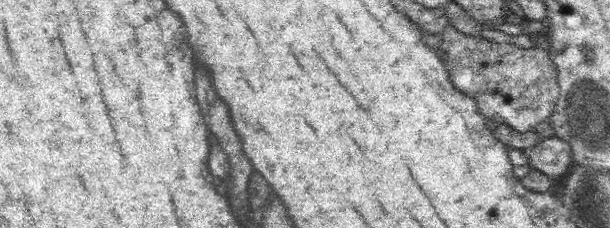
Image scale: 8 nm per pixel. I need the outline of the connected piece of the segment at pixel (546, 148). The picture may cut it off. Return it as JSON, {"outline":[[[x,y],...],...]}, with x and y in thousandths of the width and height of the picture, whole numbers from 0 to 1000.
{"outline":[[[911,592],[887,605],[869,667],[870,741],[884,746],[902,781],[921,768],[936,724],[933,627]]]}

